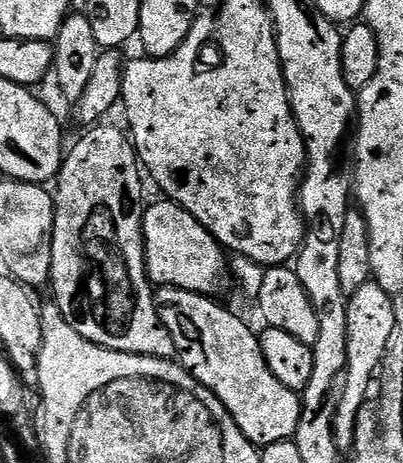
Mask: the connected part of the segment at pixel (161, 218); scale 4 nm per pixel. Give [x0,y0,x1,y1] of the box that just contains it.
[142,198,232,298]

